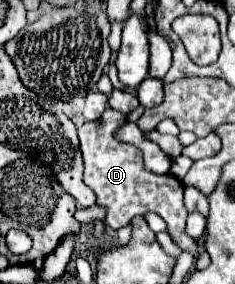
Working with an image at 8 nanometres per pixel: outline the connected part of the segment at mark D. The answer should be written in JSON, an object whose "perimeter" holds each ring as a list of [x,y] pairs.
{"perimeter":[[[106,109],[104,115],[96,121],[84,123],[78,129],[80,137],[80,149],[84,155],[84,181],[86,185],[96,193],[96,205],[106,209],[106,225],[112,229],[120,229],[128,225],[132,218],[144,215],[144,213],[156,213],[168,223],[170,237],[174,243],[178,243],[184,251],[198,253],[198,243],[184,235],[186,225],[186,207],[182,201],[184,185],[174,175],[154,175],[144,169],[142,165],[142,151],[130,143],[122,143],[114,137],[114,133],[126,123],[126,115]]]}

